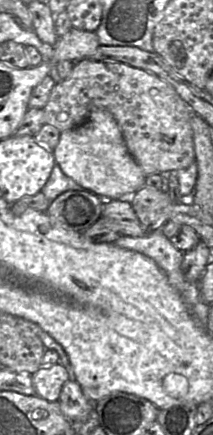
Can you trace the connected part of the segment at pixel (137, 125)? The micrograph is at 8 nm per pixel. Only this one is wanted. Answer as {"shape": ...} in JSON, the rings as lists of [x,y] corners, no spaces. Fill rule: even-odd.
{"shape":[[[82,59],[75,62],[70,75],[55,83],[44,110],[44,122],[60,132],[76,128],[86,122],[95,109],[106,109],[116,119],[125,144],[146,176],[159,172],[180,170],[195,161],[191,116],[194,113],[189,104],[181,98],[169,83],[159,77],[124,63],[103,62]]]}

